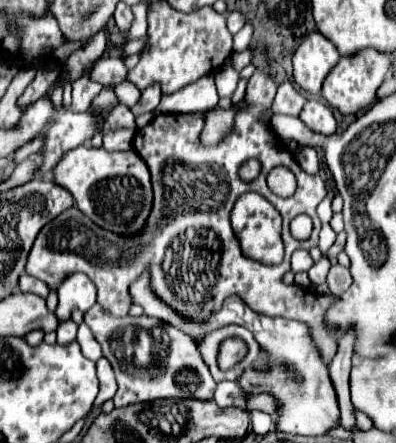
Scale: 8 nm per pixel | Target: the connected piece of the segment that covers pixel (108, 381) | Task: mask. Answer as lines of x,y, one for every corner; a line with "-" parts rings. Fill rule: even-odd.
105,358
97,360
97,378
99,378
99,394
93,402
93,408
101,408
101,404
105,400
111,400
117,392
117,384
115,384
115,376
111,370
111,364
107,364

